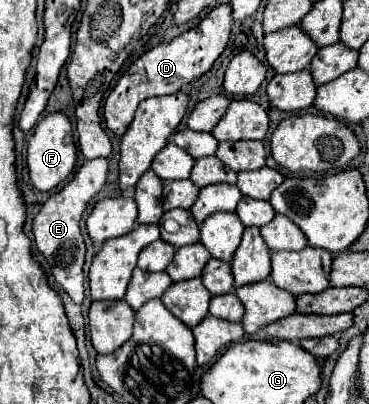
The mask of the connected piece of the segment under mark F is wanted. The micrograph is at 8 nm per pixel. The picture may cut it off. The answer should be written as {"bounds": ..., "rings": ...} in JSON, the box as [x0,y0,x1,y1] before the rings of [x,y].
{"bounds":[26,113,76,191],"rings":[[[50,113],[34,127],[34,135],[28,141],[28,159],[26,161],[28,161],[30,183],[38,191],[52,191],[72,175],[74,165],[76,165],[76,147],[74,147],[74,139],[72,139],[72,125],[66,115]]]}

